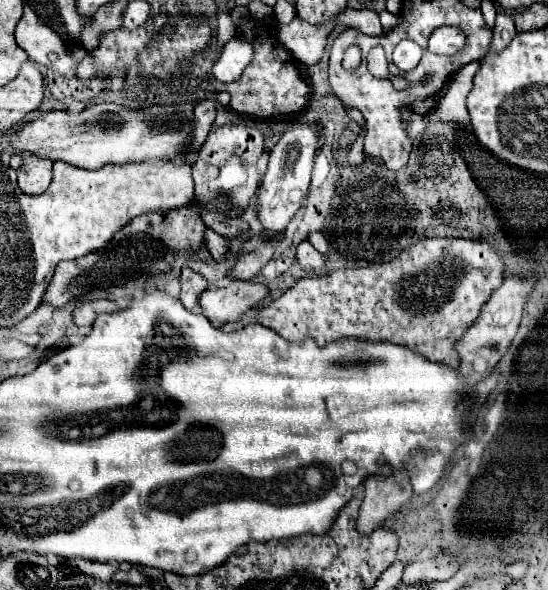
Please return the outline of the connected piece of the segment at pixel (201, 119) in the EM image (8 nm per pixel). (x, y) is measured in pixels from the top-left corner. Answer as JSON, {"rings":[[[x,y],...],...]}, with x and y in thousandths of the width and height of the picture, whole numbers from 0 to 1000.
{"rings":[[[372,169],[358,176],[354,183],[354,203],[358,203],[358,224],[350,224],[350,254],[361,258],[361,251],[376,241],[383,214],[394,197],[394,180],[391,169]]]}

